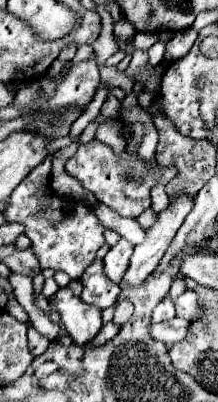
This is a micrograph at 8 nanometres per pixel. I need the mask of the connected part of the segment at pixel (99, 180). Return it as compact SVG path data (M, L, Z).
M97 140L79 146L75 156L67 160L65 172L77 178L83 184L83 188L97 198L97 202L113 208L117 214L125 218L137 218L141 214L141 206L151 206L151 188L155 184L167 184L177 176L175 166L145 162L139 158L137 150L129 148L125 148L121 154L115 154L111 146L101 144Z

